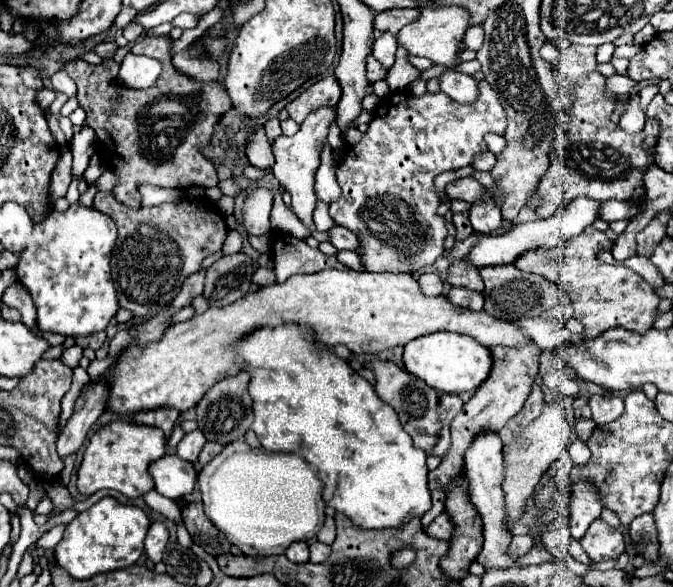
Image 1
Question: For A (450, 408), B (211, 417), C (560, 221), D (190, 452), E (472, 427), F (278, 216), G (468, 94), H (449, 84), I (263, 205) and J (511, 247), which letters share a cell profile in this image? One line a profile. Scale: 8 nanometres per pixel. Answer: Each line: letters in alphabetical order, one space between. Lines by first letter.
A
B
C J
D
E
F
G H
I

